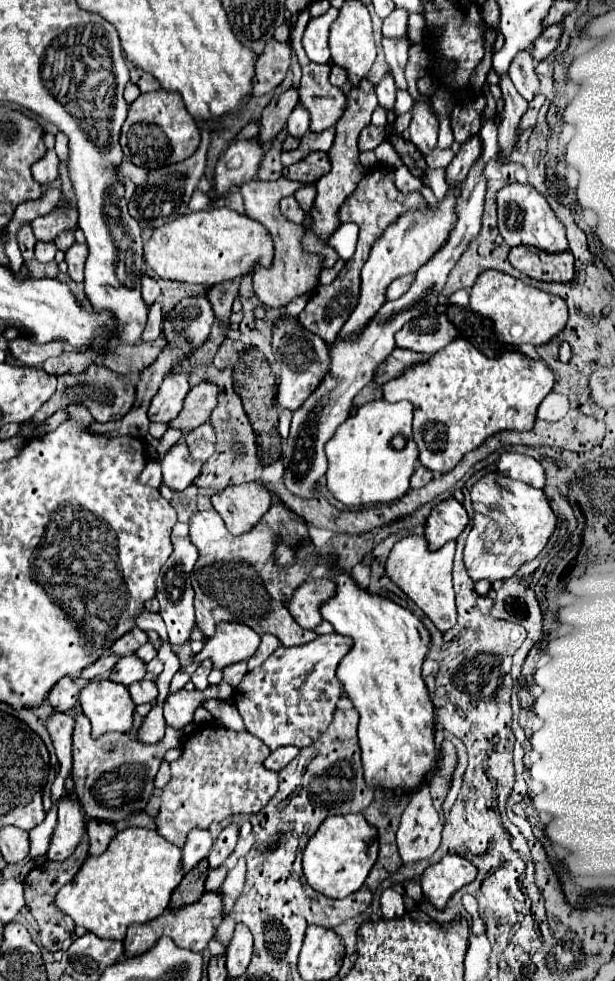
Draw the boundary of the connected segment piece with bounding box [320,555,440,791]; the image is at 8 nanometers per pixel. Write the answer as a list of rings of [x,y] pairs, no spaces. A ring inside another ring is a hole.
[[[328,555],[326,563],[326,579],[336,583],[336,595],[322,603],[320,611],[324,621],[332,623],[334,631],[346,637],[352,637],[354,645],[348,655],[338,665],[338,679],[342,681],[350,701],[360,713],[358,725],[358,741],[362,749],[362,763],[364,763],[364,777],[370,787],[382,789],[414,789],[422,783],[422,779],[436,769],[436,761],[440,751],[434,743],[434,705],[428,697],[426,685],[420,675],[422,661],[428,653],[428,631],[420,619],[416,619],[408,609],[396,605],[386,597],[378,597],[362,589],[348,573],[338,569],[336,557]]]

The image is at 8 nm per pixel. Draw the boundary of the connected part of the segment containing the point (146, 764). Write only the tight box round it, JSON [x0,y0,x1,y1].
[72,713,184,821]

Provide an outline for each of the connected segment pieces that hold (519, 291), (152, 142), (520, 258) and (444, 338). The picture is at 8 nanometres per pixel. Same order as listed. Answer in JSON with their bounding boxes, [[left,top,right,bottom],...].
[[470,269,568,345],[120,89,200,169],[510,247,574,281],[396,311,458,355]]

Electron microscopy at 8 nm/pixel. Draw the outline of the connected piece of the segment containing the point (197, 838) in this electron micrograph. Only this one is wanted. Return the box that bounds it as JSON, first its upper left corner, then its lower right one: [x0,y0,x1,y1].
[182,831,212,873]

